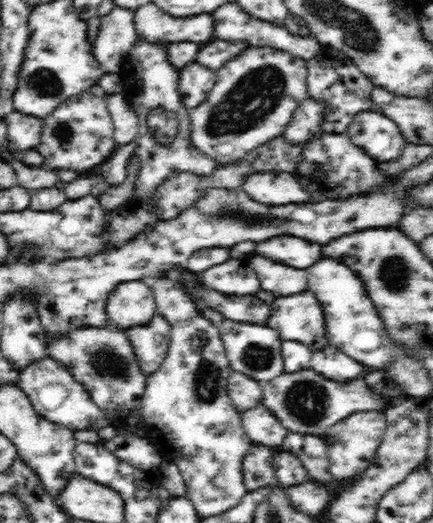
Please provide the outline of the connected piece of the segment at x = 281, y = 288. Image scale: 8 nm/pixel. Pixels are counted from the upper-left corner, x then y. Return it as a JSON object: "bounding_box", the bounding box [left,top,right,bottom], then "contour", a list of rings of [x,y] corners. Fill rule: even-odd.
{"bounding_box":[251,257,308,298],"contour":[[[265,257],[251,259],[251,265],[257,271],[257,277],[261,279],[261,289],[271,291],[275,298],[298,295],[308,288],[307,271],[279,265]]]}

